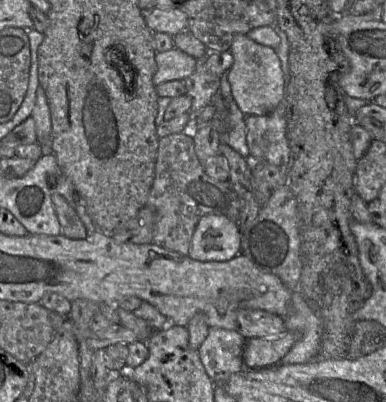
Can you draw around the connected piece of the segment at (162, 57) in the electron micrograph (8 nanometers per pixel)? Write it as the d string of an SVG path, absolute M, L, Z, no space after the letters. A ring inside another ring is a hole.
M177 48L157 52L155 60L157 64L157 71L153 77L155 87L165 82L188 78L195 71L198 61Z

